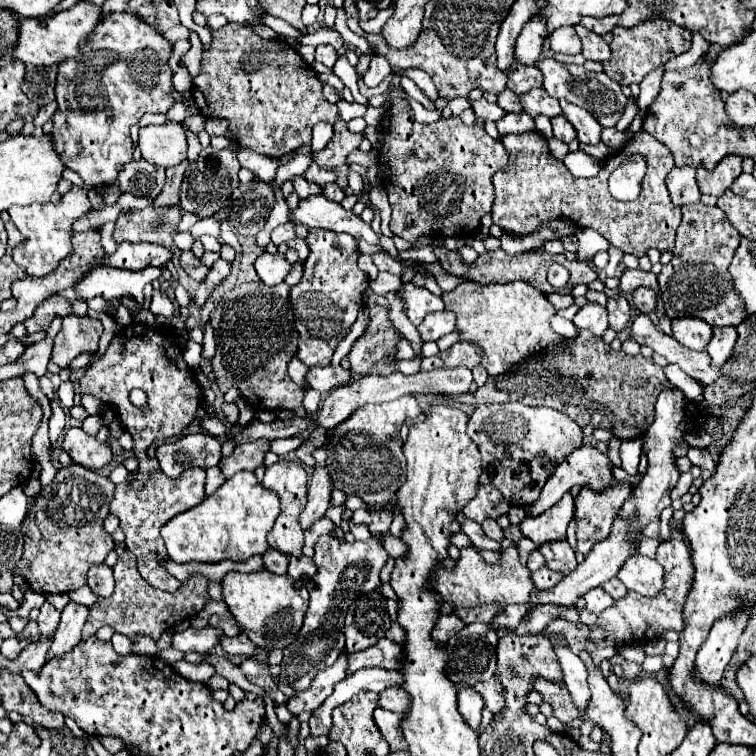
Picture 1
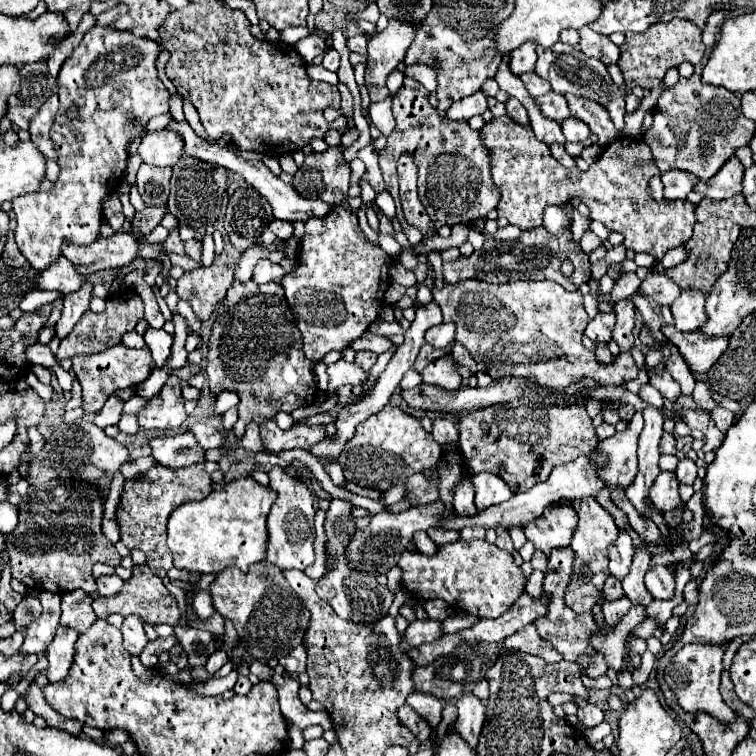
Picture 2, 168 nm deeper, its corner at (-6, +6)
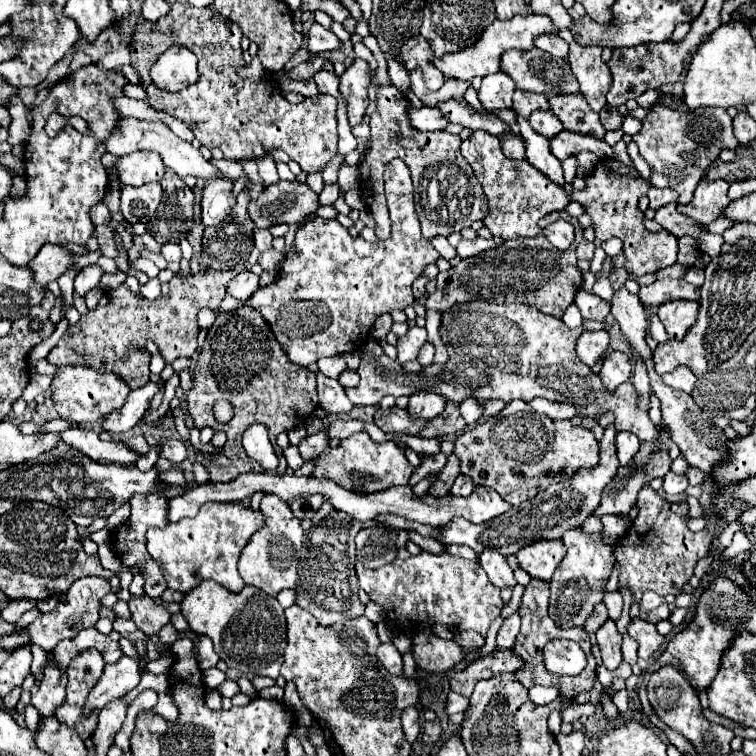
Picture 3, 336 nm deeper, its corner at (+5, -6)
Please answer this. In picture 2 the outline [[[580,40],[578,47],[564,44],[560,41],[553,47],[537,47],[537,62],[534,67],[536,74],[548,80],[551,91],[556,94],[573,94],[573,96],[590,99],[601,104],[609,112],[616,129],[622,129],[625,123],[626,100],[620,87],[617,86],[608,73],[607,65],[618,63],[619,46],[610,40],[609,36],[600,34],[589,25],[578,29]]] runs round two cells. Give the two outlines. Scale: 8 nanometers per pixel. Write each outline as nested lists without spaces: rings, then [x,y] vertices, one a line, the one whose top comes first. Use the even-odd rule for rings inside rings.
[[[589,25],[578,29],[578,32],[580,35],[578,48],[584,54],[600,60],[600,63],[604,63],[604,65],[618,63],[619,46],[614,44],[609,36],[592,30]]]
[[[560,41],[553,47],[537,47],[537,62],[534,67],[536,74],[548,80],[551,91],[556,94],[573,94],[573,96],[590,99],[601,104],[609,112],[612,123],[616,129],[622,129],[625,123],[626,100],[620,87],[617,86],[608,73],[607,65],[600,60],[584,54],[578,47],[564,44]]]

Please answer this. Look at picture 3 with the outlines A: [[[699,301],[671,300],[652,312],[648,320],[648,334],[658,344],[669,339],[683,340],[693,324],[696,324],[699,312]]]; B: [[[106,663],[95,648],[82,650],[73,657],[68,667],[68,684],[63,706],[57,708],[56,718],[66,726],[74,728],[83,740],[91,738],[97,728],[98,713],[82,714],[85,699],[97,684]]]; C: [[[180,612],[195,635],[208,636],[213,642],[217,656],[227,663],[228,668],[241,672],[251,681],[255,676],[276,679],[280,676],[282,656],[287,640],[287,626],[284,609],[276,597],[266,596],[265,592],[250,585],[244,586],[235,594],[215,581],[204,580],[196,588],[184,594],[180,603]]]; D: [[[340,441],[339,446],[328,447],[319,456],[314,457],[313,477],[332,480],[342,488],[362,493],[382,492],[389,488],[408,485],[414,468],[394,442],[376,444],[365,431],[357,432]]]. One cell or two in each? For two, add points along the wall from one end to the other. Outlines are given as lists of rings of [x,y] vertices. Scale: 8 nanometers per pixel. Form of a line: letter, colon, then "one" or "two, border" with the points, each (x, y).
A: two, border (655, 311), (663, 325), (670, 338)
B: one
C: one
D: one

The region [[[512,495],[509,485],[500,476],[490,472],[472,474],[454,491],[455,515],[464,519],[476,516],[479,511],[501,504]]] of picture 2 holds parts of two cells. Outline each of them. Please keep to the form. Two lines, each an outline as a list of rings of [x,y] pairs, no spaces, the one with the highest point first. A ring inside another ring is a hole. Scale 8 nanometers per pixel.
[[[490,472],[472,474],[472,481],[475,490],[475,505],[478,511],[501,504],[513,495],[509,485],[496,474]]]
[[[472,476],[467,477],[467,479],[455,489],[453,505],[455,515],[461,516],[461,518],[467,519],[479,514],[475,505],[475,490],[473,488]]]

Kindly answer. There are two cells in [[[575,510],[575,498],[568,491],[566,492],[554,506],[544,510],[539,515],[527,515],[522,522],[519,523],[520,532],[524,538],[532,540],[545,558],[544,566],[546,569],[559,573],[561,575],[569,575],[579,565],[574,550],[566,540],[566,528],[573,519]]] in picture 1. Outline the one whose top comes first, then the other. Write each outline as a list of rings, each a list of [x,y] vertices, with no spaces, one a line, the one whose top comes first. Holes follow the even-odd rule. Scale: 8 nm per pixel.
[[[568,491],[554,506],[539,515],[527,515],[519,523],[524,538],[532,540],[537,547],[549,542],[566,539],[566,528],[573,519],[575,498]]]
[[[564,539],[562,541],[549,542],[537,549],[545,558],[544,566],[546,569],[559,573],[561,575],[569,575],[579,565],[574,550],[569,542]]]

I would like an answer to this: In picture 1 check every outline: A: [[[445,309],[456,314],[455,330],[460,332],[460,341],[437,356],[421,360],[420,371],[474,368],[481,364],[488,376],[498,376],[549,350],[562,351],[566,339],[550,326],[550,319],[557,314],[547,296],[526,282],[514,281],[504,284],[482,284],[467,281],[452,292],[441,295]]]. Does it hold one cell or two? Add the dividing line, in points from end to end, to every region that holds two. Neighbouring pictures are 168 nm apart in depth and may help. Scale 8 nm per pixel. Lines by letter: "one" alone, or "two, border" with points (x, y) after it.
A: two, border (460, 341), (468, 341), (480, 350), (479, 363)

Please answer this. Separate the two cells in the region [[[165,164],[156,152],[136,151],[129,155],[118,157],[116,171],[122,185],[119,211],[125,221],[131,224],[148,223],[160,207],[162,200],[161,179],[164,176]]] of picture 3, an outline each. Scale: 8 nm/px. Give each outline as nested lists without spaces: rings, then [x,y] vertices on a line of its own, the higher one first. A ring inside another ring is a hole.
[[[147,151],[120,156],[116,163],[118,180],[122,187],[139,187],[148,182],[160,182],[165,168],[156,152]]]
[[[148,182],[139,187],[122,187],[119,211],[131,224],[148,223],[160,207],[162,186],[160,182]]]

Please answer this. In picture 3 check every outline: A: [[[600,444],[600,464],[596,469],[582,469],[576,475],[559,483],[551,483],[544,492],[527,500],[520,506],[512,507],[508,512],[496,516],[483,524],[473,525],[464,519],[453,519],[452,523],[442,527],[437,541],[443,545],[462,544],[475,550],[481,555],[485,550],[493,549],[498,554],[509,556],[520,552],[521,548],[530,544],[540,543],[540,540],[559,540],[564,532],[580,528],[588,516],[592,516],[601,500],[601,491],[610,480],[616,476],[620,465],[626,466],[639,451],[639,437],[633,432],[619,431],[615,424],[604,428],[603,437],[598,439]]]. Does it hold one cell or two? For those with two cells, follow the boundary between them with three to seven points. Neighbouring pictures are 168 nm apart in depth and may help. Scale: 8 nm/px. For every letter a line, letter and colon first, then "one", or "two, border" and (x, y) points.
A: two, border (618, 432), (615, 436), (615, 449), (620, 464)

